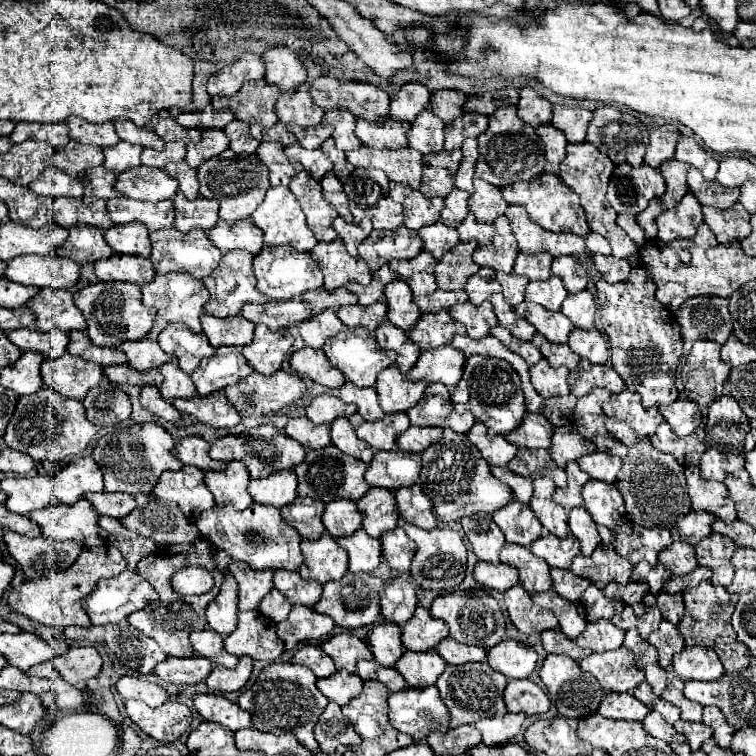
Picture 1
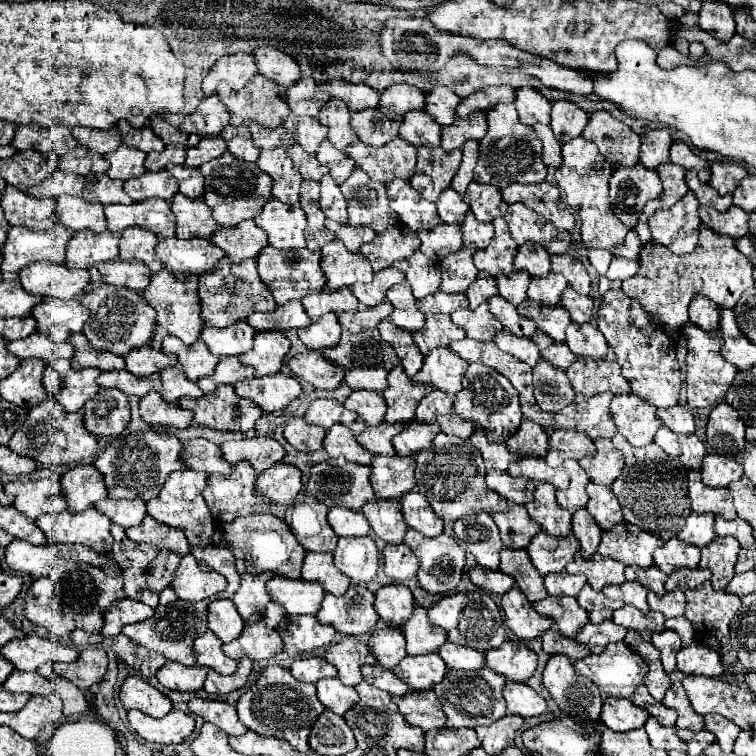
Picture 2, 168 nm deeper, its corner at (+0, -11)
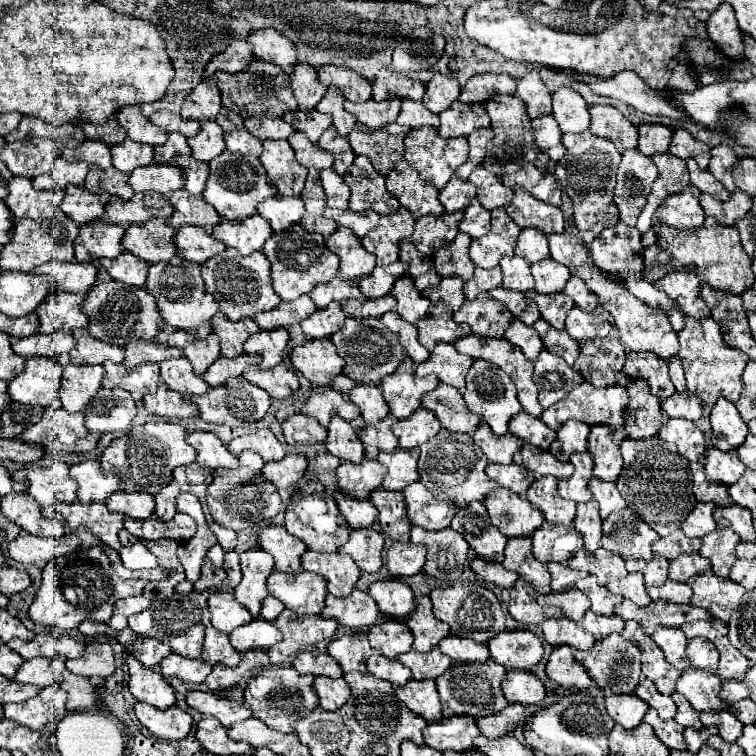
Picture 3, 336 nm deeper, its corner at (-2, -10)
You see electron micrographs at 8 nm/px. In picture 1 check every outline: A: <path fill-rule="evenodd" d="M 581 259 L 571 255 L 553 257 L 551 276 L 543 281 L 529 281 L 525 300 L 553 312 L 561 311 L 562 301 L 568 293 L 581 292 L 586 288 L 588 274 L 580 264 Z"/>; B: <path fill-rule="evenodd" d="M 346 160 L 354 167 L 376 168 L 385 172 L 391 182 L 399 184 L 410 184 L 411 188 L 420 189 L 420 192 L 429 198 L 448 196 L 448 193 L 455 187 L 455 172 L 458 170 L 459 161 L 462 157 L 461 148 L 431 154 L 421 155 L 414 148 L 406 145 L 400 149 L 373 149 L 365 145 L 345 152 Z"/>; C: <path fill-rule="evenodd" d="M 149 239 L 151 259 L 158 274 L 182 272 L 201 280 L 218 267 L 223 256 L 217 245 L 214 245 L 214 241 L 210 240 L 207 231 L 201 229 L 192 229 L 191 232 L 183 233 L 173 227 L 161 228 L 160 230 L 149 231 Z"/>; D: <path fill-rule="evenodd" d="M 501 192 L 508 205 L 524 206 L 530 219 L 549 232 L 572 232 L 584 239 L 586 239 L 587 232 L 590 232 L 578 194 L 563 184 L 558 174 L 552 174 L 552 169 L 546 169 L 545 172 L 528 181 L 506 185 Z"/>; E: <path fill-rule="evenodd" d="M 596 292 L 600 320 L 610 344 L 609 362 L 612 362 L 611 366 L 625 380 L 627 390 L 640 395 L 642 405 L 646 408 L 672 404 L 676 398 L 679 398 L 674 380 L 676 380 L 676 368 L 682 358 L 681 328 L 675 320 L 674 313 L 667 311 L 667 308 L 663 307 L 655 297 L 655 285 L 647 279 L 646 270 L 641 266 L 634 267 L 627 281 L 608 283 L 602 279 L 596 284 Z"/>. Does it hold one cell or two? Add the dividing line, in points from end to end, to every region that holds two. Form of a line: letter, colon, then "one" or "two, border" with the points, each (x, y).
A: two, border (551, 274), (554, 273), (569, 292)
B: two, border (423, 155), (421, 178), (419, 181), (420, 188)
C: one
D: one
E: one

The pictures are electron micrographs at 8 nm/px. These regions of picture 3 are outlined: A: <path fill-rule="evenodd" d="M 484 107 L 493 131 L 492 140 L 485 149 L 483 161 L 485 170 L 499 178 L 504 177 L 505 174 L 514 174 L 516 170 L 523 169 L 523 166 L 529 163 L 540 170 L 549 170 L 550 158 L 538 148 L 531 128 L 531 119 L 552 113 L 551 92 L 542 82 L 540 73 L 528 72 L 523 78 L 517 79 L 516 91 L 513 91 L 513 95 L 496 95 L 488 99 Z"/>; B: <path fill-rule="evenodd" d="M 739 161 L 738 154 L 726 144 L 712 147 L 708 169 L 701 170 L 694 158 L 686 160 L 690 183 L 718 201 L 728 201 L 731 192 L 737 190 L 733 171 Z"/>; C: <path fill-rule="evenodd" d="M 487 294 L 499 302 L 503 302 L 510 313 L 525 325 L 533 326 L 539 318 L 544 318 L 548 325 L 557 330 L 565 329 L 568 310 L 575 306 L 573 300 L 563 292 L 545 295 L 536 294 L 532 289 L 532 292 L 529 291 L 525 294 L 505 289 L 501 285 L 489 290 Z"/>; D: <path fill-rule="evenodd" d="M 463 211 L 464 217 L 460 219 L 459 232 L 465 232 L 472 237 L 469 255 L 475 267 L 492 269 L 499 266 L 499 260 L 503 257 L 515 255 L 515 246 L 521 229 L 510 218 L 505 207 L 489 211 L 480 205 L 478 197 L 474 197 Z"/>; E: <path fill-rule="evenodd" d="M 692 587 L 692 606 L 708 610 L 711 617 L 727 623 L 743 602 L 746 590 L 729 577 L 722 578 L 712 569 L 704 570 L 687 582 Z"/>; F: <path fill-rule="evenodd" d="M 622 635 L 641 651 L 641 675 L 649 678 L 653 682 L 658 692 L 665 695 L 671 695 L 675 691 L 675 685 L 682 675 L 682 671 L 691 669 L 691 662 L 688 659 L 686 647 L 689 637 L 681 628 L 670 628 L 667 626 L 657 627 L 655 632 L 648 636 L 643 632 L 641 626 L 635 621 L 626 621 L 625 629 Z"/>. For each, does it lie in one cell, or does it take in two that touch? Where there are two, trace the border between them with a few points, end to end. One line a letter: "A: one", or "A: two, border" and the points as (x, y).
A: two, border (512, 95), (515, 95), (524, 102), (524, 108), (531, 118)
B: two, border (707, 170), (719, 181), (730, 192)
C: two, border (525, 294), (535, 302), (541, 317)
D: two, border (491, 211), (490, 227), (487, 232), (480, 237), (472, 238)
E: one
F: two, border (651, 636), (651, 639), (664, 656), (681, 671)

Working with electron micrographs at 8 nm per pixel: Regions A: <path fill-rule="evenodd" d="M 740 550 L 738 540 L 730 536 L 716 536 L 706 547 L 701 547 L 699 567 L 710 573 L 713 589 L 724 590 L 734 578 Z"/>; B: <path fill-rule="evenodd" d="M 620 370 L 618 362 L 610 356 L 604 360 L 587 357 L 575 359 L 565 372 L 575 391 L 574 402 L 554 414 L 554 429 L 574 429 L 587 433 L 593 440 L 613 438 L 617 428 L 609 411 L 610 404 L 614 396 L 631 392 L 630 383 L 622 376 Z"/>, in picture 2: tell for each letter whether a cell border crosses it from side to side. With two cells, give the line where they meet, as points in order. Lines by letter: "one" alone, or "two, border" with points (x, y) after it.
A: one
B: two, border (575, 394), (592, 396), (608, 391), (614, 395)

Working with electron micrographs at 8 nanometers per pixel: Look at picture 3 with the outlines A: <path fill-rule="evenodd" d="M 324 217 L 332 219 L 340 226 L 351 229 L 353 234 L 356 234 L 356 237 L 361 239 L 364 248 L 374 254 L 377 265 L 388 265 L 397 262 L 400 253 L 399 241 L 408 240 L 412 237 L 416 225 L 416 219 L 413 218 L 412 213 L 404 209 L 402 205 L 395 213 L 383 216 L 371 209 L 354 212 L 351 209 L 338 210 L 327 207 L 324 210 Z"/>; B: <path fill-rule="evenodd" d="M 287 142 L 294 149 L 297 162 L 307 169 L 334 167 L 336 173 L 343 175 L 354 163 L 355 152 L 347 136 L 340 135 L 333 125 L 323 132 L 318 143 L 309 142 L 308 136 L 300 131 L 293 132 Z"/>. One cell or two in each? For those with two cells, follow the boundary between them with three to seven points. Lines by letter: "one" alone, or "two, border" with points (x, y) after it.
A: two, border (382, 216), (375, 227), (363, 239)
B: two, border (317, 145), (332, 155), (333, 166)

